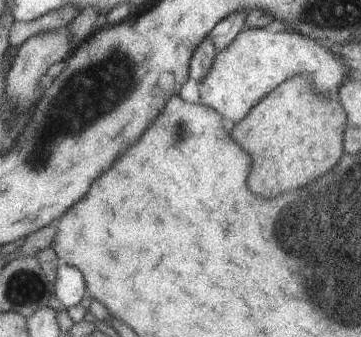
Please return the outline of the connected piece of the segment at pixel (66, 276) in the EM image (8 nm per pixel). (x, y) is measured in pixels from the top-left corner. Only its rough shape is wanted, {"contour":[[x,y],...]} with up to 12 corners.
{"contour":[[58,266],[55,294],[66,308],[85,296],[82,270]]}

